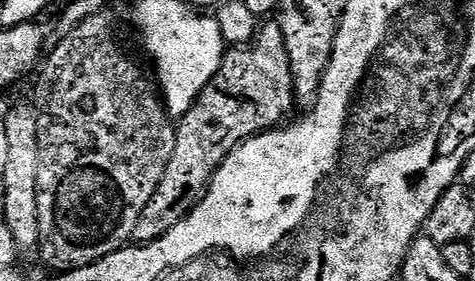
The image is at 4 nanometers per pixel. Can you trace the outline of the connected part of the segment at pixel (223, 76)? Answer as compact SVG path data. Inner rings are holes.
M272 19L264 24L259 26L256 39L251 45L232 47L225 52L214 79L210 79L208 86L200 92L200 97L192 106L192 110L185 117L179 118L176 125L174 155L170 155L170 163L162 175L162 183L158 183L158 191L154 191L154 199L146 203L146 211L142 211L138 227L134 227L133 242L157 241L167 235L179 221L183 221L200 204L204 194L208 192L208 186L211 185L216 170L238 146L252 137L257 137L259 133L275 130L283 122L280 120L294 109L290 61L286 55L279 20Z

